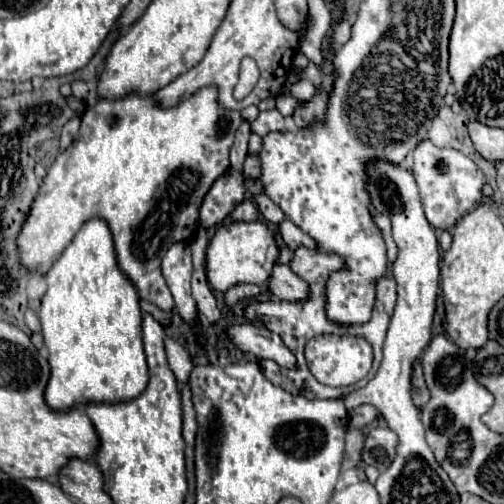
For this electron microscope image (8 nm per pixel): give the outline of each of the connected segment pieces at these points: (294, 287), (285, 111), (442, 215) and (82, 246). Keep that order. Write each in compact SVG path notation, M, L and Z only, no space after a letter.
M275 265L273 277L269 281L271 293L281 301L307 301L311 295L311 289L307 281L297 277L287 265Z
M279 95L277 97L277 109L281 111L281 115L293 115L293 111L301 105L303 101L299 101L299 99L295 99L295 97L285 97L285 95Z
M423 141L415 151L413 151L413 175L421 193L421 201L425 207L425 215L427 221L435 227L435 229L451 229L455 227L455 223L469 213L471 209L475 209L483 197L483 183L485 183L485 175L483 171L473 163L473 159L469 159L467 155L463 155L461 151L455 149L439 149L435 147L431 141Z
M89 219L77 231L75 239L67 245L61 257L51 265L47 277L47 293L41 301L39 317L43 327L43 339L49 349L51 379L45 389L47 405L55 411L67 411L85 403L119 403L135 399L149 381L147 361L143 353L141 333L141 307L135 285L125 277L117 265L113 235L105 219Z

